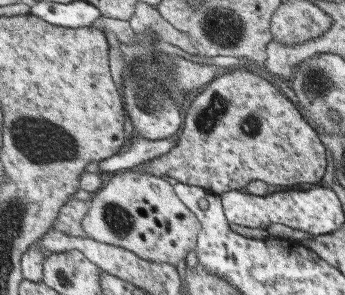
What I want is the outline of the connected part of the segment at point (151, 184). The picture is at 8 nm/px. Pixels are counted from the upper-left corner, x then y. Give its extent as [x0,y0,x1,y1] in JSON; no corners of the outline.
[84,171,202,265]

